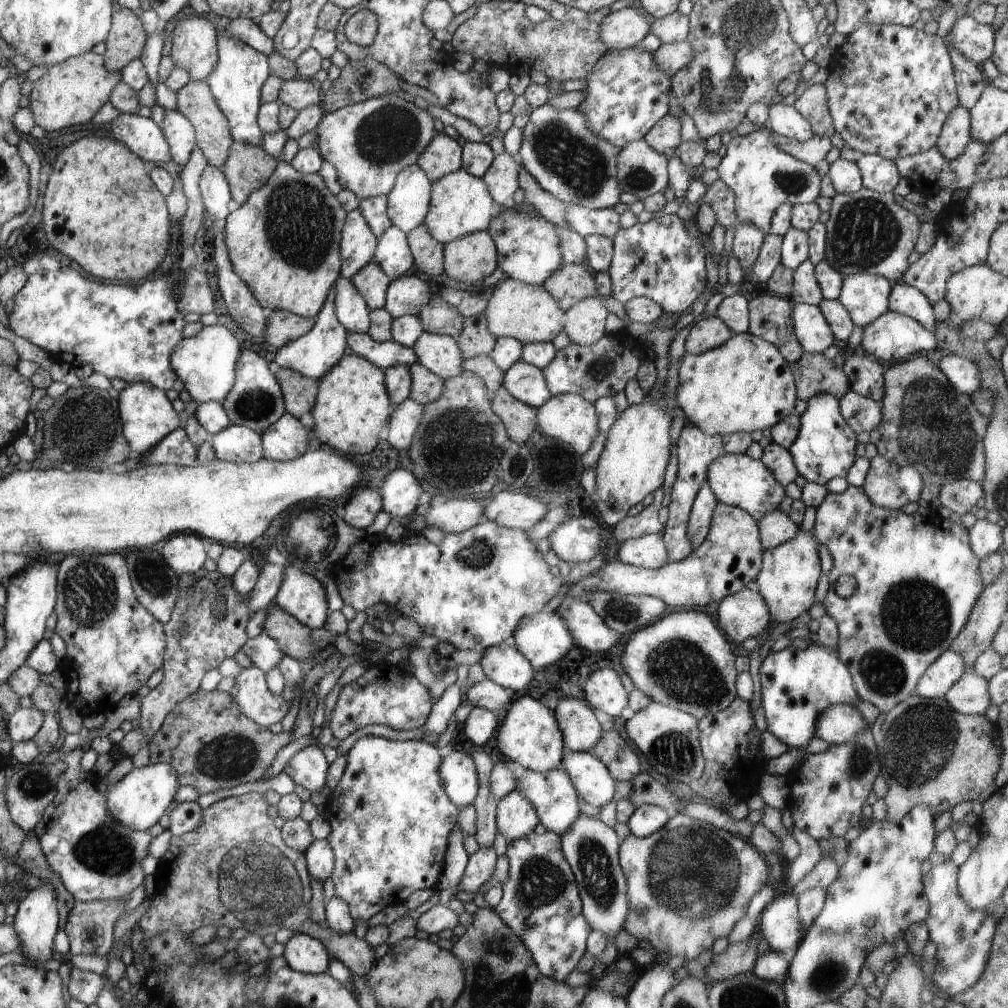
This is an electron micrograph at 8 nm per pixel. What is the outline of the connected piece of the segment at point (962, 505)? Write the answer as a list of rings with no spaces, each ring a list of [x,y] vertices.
[[[966,479],[953,480],[946,485],[941,485],[939,492],[941,504],[961,515],[969,512],[982,496],[984,496],[982,484]]]

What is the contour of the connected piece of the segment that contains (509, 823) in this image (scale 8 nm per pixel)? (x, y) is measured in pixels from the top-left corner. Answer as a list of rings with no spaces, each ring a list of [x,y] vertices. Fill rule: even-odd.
[[[512,791],[497,802],[496,826],[508,842],[526,837],[540,822],[535,807],[520,792]]]

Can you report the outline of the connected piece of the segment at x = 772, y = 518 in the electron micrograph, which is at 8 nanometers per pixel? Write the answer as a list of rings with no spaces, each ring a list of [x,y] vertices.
[[[780,511],[767,514],[758,522],[763,545],[769,549],[791,541],[799,533],[796,524],[792,524],[792,520],[788,518],[788,514],[782,514]]]

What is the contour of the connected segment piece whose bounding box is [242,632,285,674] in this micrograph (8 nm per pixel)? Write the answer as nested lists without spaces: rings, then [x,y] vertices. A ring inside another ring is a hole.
[[[264,632],[250,637],[250,640],[243,646],[242,652],[250,658],[252,665],[260,667],[265,674],[272,668],[278,667],[278,663],[285,655],[276,640]]]

